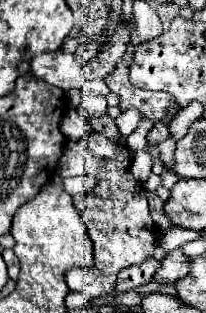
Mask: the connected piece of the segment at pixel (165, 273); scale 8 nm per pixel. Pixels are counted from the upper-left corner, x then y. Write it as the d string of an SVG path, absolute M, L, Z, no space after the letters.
M173 250L161 260L161 268L155 272L153 280L157 278L163 284L171 284L183 278L185 274L189 274L189 258L181 250Z

